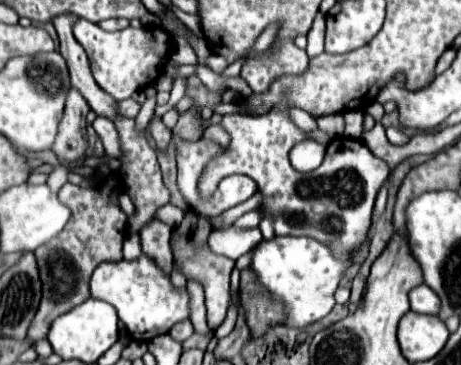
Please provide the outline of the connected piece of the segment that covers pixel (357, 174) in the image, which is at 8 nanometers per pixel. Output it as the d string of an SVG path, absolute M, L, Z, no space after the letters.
M280 102L274 106L274 110L262 114L262 116L244 116L244 114L226 114L222 118L222 126L230 132L232 140L228 144L228 150L220 156L216 156L204 170L202 178L200 178L200 192L202 196L210 196L218 182L222 180L222 174L246 174L252 180L256 180L258 190L264 194L264 202L262 206L266 208L266 214L274 216L274 232L278 236L308 236L314 238L322 244L326 244L334 258L340 260L348 260L352 256L354 250L358 250L370 232L370 224L372 224L372 208L374 208L374 200L376 194L380 190L380 186L386 182L390 168L384 160L376 158L366 144L362 144L360 140L352 140L352 138L334 138L328 148L326 148L326 156L324 156L324 164L320 164L314 172L310 174L302 174L296 172L288 160L288 152L296 142L306 140L304 132L300 128L296 128L290 118L288 118L288 102Z

